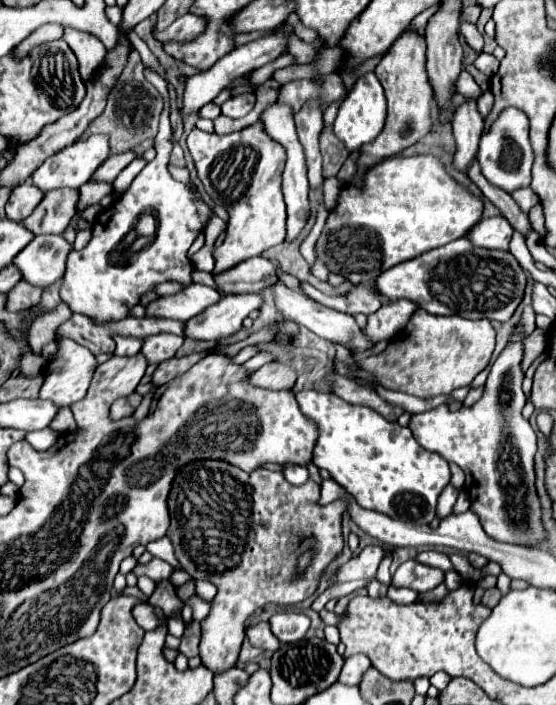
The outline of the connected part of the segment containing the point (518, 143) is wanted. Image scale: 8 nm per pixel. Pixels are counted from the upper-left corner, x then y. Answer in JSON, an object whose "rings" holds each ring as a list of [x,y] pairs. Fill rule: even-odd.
{"rings":[[[508,107],[500,113],[500,117],[490,127],[490,131],[486,135],[482,135],[482,139],[480,139],[478,161],[480,161],[484,177],[492,185],[496,185],[508,193],[530,185],[530,181],[532,181],[530,169],[534,163],[534,153],[532,153],[530,139],[528,139],[528,117],[524,115],[524,111]]]}

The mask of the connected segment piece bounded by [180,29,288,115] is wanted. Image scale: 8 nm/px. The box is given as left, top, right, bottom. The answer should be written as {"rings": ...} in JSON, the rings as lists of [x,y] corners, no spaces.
{"rings":[[[276,29],[276,35],[266,35],[264,39],[256,39],[256,43],[246,43],[244,47],[236,47],[232,53],[228,53],[224,59],[220,59],[212,69],[202,71],[194,77],[188,79],[186,83],[186,91],[184,91],[184,99],[182,99],[182,109],[180,115],[188,115],[198,111],[200,107],[204,107],[206,103],[210,103],[226,85],[230,85],[234,79],[242,77],[244,73],[250,73],[254,69],[264,67],[266,63],[278,59],[280,55],[284,55],[288,51],[288,41],[286,41],[286,31],[284,29]]]}

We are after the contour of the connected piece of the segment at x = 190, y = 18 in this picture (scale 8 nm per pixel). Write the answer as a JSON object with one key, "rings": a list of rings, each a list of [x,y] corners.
{"rings":[[[188,12],[186,15],[182,15],[180,19],[176,19],[168,29],[164,29],[164,31],[154,30],[152,33],[161,43],[170,41],[170,39],[174,39],[174,41],[190,41],[198,33],[202,33],[205,28],[206,21],[204,19],[200,19],[199,16]]]}

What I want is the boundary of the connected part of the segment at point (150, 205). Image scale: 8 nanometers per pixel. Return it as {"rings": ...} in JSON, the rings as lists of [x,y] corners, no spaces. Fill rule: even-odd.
{"rings":[[[162,127],[162,133],[156,137],[156,159],[138,173],[126,193],[110,209],[102,211],[92,227],[90,243],[82,251],[70,251],[68,255],[68,269],[62,279],[60,299],[72,309],[72,313],[92,317],[94,323],[110,323],[130,317],[130,309],[140,303],[140,297],[160,283],[176,281],[182,287],[192,283],[192,265],[186,253],[212,217],[212,207],[202,201],[200,193],[192,189],[192,185],[180,183],[168,173],[164,139],[170,139],[168,127]]]}

